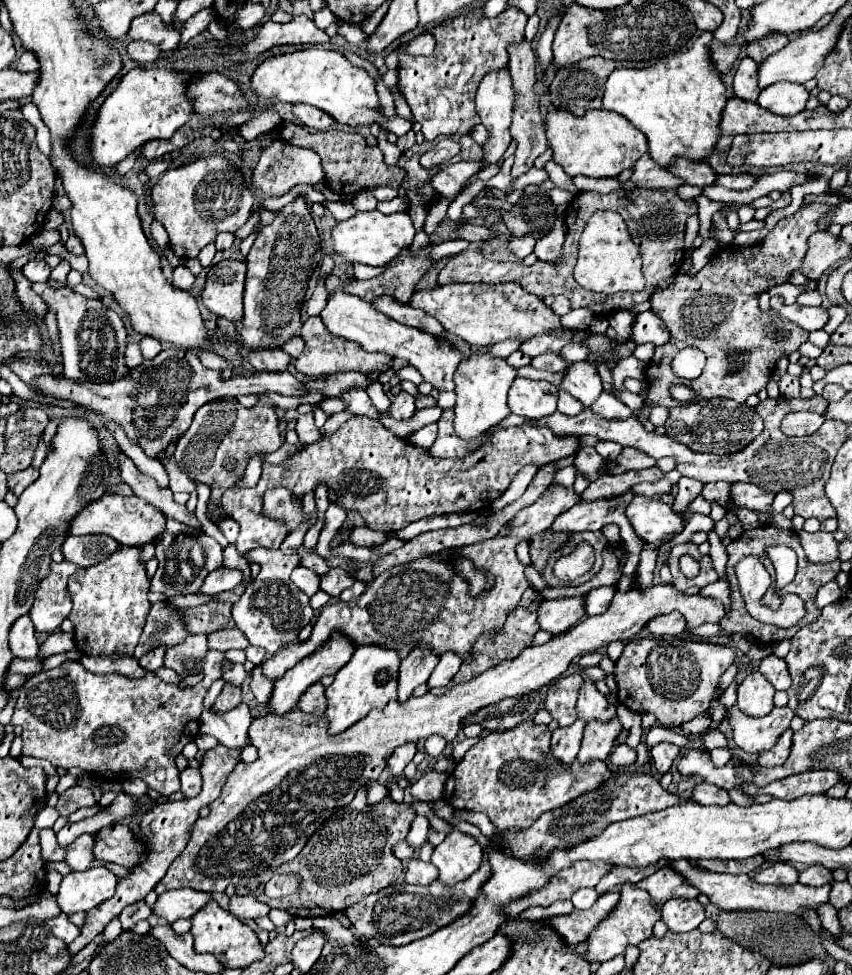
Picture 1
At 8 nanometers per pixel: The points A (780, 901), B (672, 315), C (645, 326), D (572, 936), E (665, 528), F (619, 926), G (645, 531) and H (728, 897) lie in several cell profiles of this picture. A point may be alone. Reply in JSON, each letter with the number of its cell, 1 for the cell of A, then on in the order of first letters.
{"A":1,"B":2,"C":3,"D":4,"E":5,"F":6,"G":5,"H":1}

